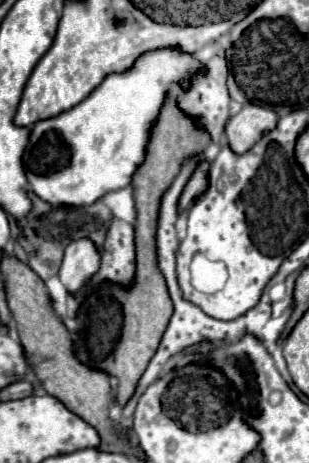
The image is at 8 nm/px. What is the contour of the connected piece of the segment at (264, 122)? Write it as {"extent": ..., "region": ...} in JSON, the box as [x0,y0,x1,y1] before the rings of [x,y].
{"extent":[227,105,277,153],"region":[[[245,105],[237,115],[233,115],[227,125],[227,141],[233,153],[249,151],[265,133],[273,131],[277,125],[277,115],[259,105]]]}

